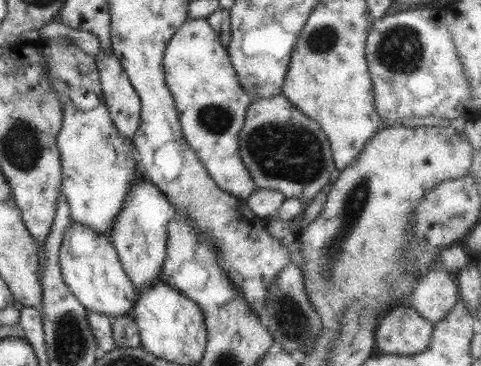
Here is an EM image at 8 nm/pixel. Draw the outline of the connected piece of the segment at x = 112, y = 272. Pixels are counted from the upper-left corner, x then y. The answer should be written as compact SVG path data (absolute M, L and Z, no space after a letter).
M72 220L64 232L59 264L64 283L86 309L106 314L112 321L134 309L137 300L135 287L108 236Z

